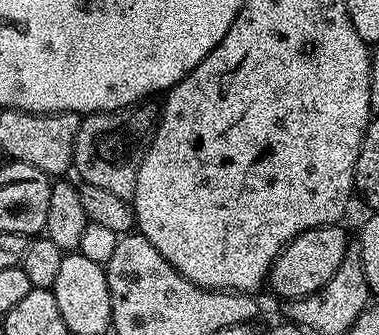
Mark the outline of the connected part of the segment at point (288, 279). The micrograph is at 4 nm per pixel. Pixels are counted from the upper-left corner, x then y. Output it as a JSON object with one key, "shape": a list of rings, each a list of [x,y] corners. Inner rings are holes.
{"shape":[[[336,224],[306,230],[301,236],[294,237],[278,254],[272,269],[268,271],[267,287],[272,287],[284,302],[309,296],[311,292],[326,286],[326,282],[330,282],[346,254],[349,243],[350,237]]]}

